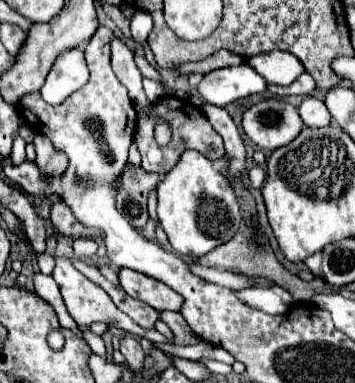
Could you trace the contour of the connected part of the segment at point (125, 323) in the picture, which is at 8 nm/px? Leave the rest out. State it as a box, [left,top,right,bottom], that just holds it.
[52,261,169,359]

